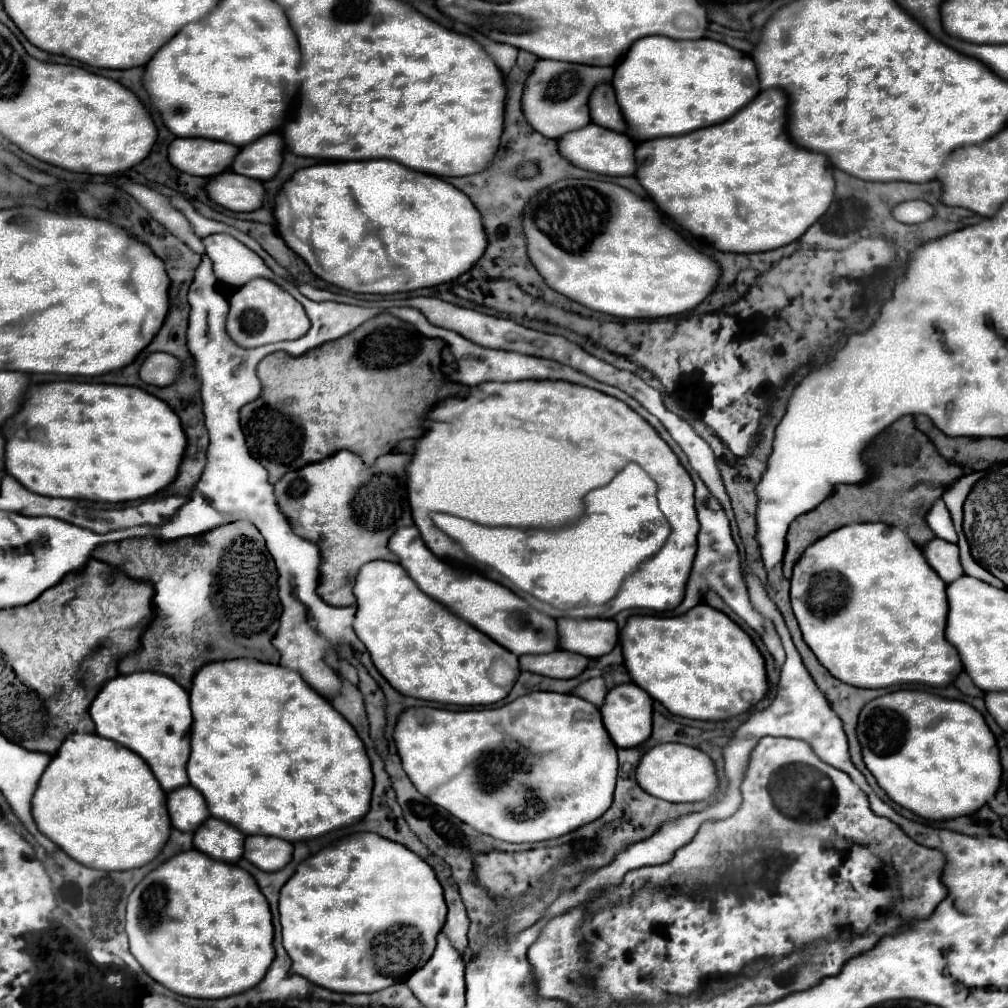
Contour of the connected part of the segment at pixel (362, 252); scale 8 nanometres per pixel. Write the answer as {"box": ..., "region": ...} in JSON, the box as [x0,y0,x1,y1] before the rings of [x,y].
{"box":[274,159,488,293],"region":[[[390,159],[304,167],[284,183],[274,217],[286,245],[324,281],[352,293],[408,293],[470,271],[488,247],[480,211],[454,185]]]}

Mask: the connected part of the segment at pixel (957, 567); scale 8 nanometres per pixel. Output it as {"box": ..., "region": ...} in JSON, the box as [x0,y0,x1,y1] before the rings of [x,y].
{"box":[922,539,964,583],"region":[[[932,539],[922,551],[930,567],[942,577],[944,583],[952,583],[964,575],[964,569],[958,557],[958,545],[946,543],[942,539]]]}

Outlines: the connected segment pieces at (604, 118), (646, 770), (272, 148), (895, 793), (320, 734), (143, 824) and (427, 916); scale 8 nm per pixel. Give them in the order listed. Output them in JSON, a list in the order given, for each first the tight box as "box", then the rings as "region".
[{"box":[590,85,626,133],"region":[[[598,85],[590,95],[590,117],[592,123],[606,127],[616,133],[626,133],[626,121],[622,121],[622,111],[614,97],[612,85]]]},{"box":[636,743,718,803],"region":[[[662,743],[652,747],[640,759],[640,765],[636,769],[636,779],[646,793],[672,803],[706,801],[718,791],[718,775],[716,775],[714,761],[704,751],[682,743]]]},{"box":[232,133,282,181],"region":[[[268,133],[266,137],[260,137],[240,149],[232,163],[232,171],[258,181],[270,181],[282,167],[282,149],[282,135]]]},{"box":[858,691,1002,821],"region":[[[896,691],[882,695],[864,705],[858,721],[858,741],[868,771],[876,777],[886,795],[900,807],[930,821],[946,821],[976,813],[996,797],[1002,781],[996,737],[980,711],[964,701],[942,699],[924,691]]]},{"box":[187,659,372,843],"region":[[[232,659],[232,661],[208,663],[196,673],[192,681],[190,709],[192,709],[194,723],[192,723],[192,755],[187,762],[187,775],[190,777],[190,783],[206,797],[212,817],[218,817],[234,825],[236,829],[242,829],[244,835],[262,833],[270,837],[280,837],[290,843],[298,843],[298,841],[308,841],[308,839],[326,835],[334,829],[354,825],[362,821],[362,817],[368,813],[370,797],[372,797],[372,771],[360,737],[354,733],[354,727],[320,693],[316,693],[308,683],[302,681],[302,677],[296,671],[284,669],[280,665],[260,663],[256,659]]]},{"box":[32,733,172,871],"region":[[[92,733],[70,735],[40,777],[32,799],[32,817],[42,833],[74,861],[100,871],[130,871],[154,861],[166,845],[172,825],[166,813],[166,793],[150,767],[116,741]]]},{"box":[280,833,446,993],"region":[[[356,833],[352,837],[346,837],[336,847],[332,845],[332,847],[308,857],[306,861],[302,861],[298,865],[296,873],[288,879],[288,883],[280,891],[280,923],[282,923],[284,949],[288,951],[290,959],[292,959],[292,969],[298,975],[306,977],[314,985],[320,985],[324,989],[338,991],[338,993],[376,993],[390,985],[404,983],[412,973],[416,973],[422,965],[426,965],[426,961],[434,953],[436,935],[442,931],[442,927],[446,923],[446,903],[444,903],[442,887],[434,875],[434,869],[424,859],[420,859],[416,853],[412,853],[404,845],[378,837],[376,833]]]}]

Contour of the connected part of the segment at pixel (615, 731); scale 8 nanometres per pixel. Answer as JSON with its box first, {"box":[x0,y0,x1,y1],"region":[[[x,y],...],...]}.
{"box":[600,683,652,749],"region":[[[634,683],[616,685],[606,695],[606,701],[600,711],[602,711],[602,721],[606,725],[606,731],[610,733],[616,747],[632,749],[642,745],[652,735],[652,699],[644,689],[640,689]]]}

